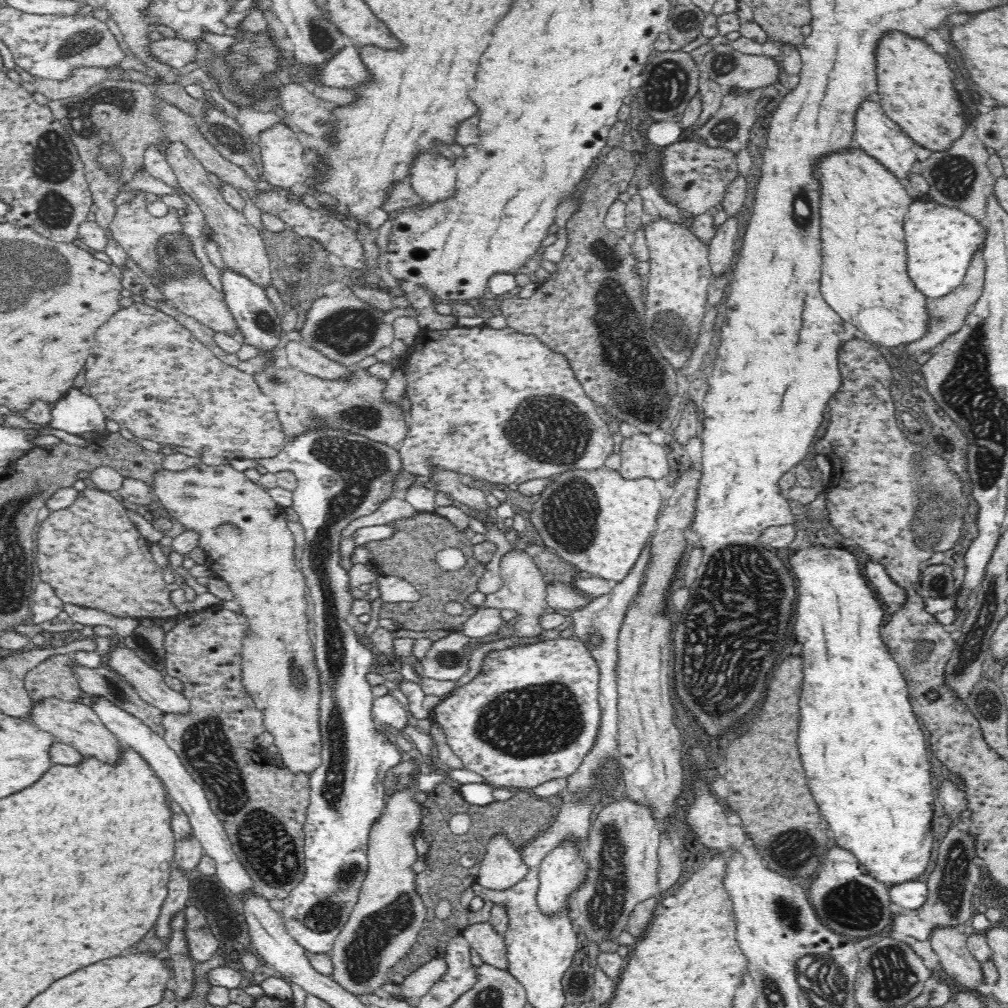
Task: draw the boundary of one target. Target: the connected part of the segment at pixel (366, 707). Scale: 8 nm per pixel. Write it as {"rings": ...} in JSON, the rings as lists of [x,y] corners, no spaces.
{"rings":[[[318,429],[288,440],[280,454],[274,458],[236,458],[229,461],[229,465],[240,472],[258,466],[266,468],[270,473],[290,470],[297,483],[296,490],[293,490],[292,508],[305,528],[305,550],[298,568],[304,573],[311,603],[314,660],[319,680],[318,730],[321,738],[321,764],[308,774],[310,804],[306,810],[303,827],[305,872],[300,884],[282,899],[282,920],[286,931],[295,937],[306,951],[329,952],[356,906],[367,875],[368,839],[374,828],[373,824],[383,813],[387,797],[384,792],[384,776],[390,766],[396,766],[406,757],[389,734],[376,732],[376,722],[371,711],[375,697],[372,687],[366,681],[366,674],[373,670],[372,664],[376,662],[376,656],[370,646],[360,644],[354,628],[346,622],[346,618],[351,615],[350,607],[354,599],[348,594],[348,572],[339,564],[340,545],[343,544],[342,528],[346,528],[348,522],[374,512],[380,502],[395,494],[392,492],[392,478],[400,472],[402,463],[398,451],[388,445],[336,429]]]}

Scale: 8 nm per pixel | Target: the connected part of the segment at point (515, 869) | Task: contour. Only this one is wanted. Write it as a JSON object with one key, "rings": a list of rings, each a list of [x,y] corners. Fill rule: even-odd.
{"rings":[[[504,833],[488,838],[485,856],[479,863],[475,882],[484,888],[506,890],[520,882],[528,874],[528,867],[522,861],[517,849]]]}

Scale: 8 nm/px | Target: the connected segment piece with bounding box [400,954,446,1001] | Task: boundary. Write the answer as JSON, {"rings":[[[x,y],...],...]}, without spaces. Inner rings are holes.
{"rings":[[[439,954],[406,975],[401,982],[401,996],[407,1000],[417,1001],[431,989],[431,986],[442,978],[446,972],[446,961]]]}

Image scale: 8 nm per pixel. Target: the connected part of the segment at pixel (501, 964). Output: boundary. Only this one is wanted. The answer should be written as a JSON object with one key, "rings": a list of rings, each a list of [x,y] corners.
{"rings":[[[476,923],[473,927],[466,928],[461,933],[471,944],[471,948],[478,952],[483,962],[507,970],[509,962],[506,958],[504,937],[490,928],[490,923]]]}

